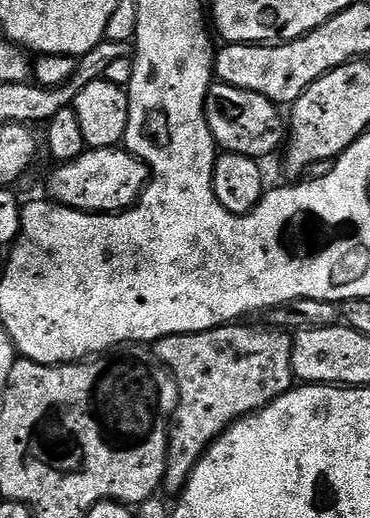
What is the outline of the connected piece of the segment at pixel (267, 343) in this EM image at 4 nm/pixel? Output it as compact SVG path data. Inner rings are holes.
M231 322L203 332L166 336L153 345L154 355L173 372L180 389L180 403L170 429L170 460L166 463L165 491L181 493L194 473L195 466L201 462L202 455L235 420L251 416L253 412L261 412L273 400L279 400L295 387L296 377L292 370L294 337L277 326L269 327L249 328L246 322Z

